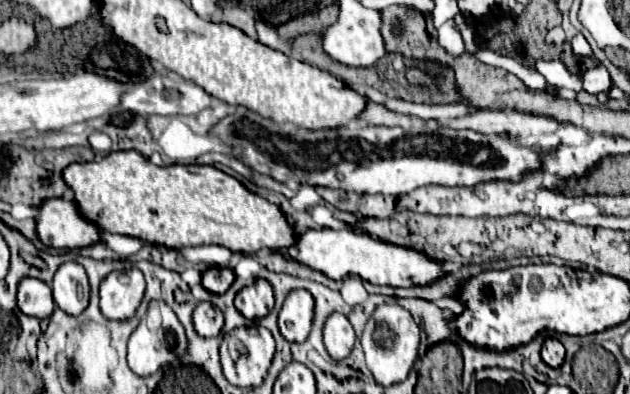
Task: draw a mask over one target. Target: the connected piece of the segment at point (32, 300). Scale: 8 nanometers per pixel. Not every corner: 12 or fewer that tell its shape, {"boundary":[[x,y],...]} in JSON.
{"boundary":[[31,279],[19,283],[17,303],[25,315],[49,317],[51,287]]}

